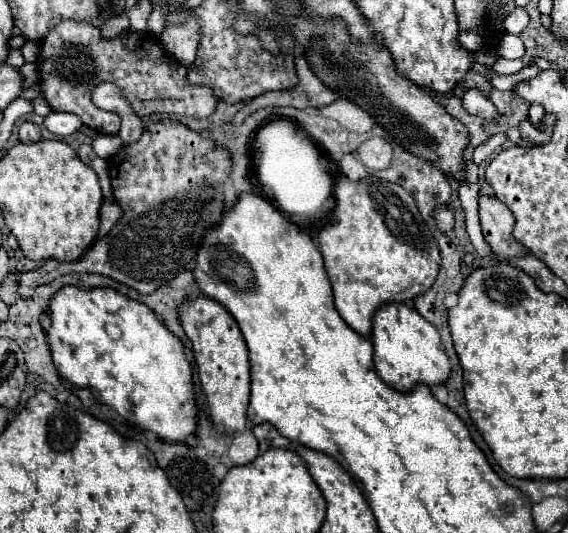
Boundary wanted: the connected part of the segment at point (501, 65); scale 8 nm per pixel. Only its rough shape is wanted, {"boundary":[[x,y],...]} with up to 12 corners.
{"boundary":[[497,58],[493,70],[497,74],[513,74],[523,68],[521,59]]}

